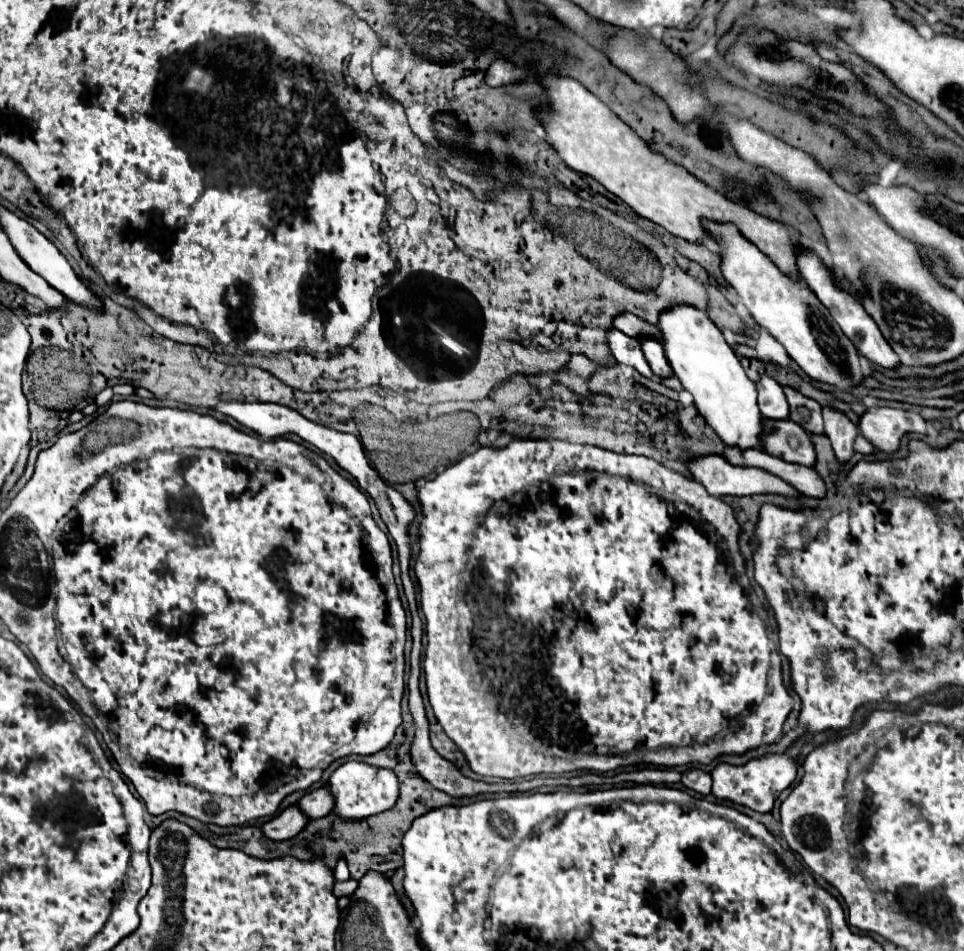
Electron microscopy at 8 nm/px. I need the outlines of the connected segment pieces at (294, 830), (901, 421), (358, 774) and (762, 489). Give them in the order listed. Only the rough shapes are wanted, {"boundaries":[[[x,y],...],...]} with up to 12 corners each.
{"boundaries":[[[295,806],[263,824],[271,840],[289,840],[299,834],[307,816]],[[869,408],[859,432],[891,454],[907,432],[927,432],[915,412]],[[349,760],[331,774],[333,812],[361,820],[395,806],[389,768]],[[691,456],[691,476],[713,496],[799,492],[761,468]]]}

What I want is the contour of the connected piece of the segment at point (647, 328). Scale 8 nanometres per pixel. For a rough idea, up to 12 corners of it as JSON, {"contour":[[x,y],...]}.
{"contour":[[629,312],[615,317],[613,326],[635,339],[661,340],[656,326]]}

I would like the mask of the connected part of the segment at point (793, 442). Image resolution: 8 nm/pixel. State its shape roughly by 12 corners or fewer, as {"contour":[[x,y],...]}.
{"contour":[[761,418],[761,444],[773,456],[815,464],[807,432],[793,420]]}

